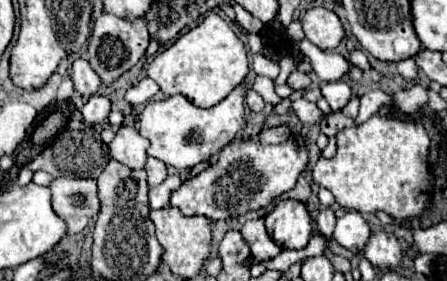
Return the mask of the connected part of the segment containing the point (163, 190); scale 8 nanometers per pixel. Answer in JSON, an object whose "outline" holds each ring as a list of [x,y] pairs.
{"outline":[[[174,174],[174,176],[168,176],[160,186],[156,188],[150,188],[150,208],[166,208],[170,204],[170,194],[174,190],[178,190],[180,186],[180,176]]]}

